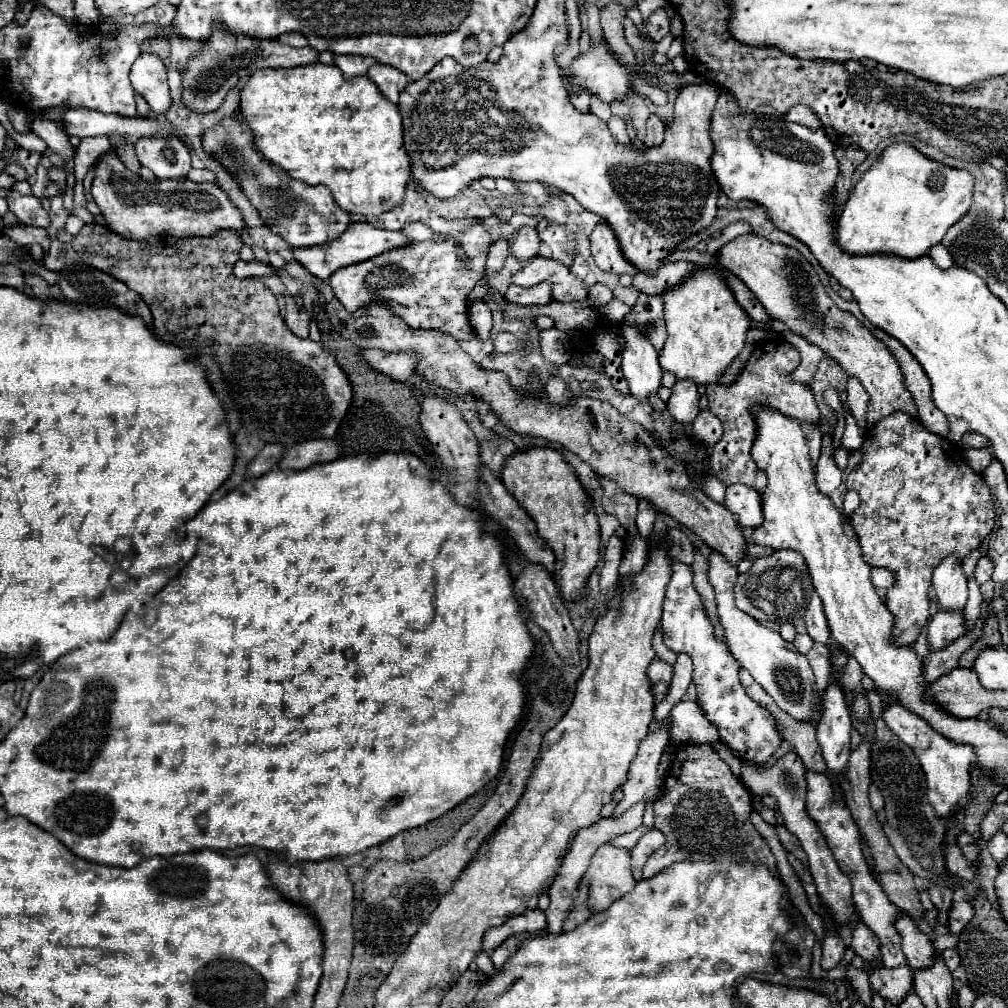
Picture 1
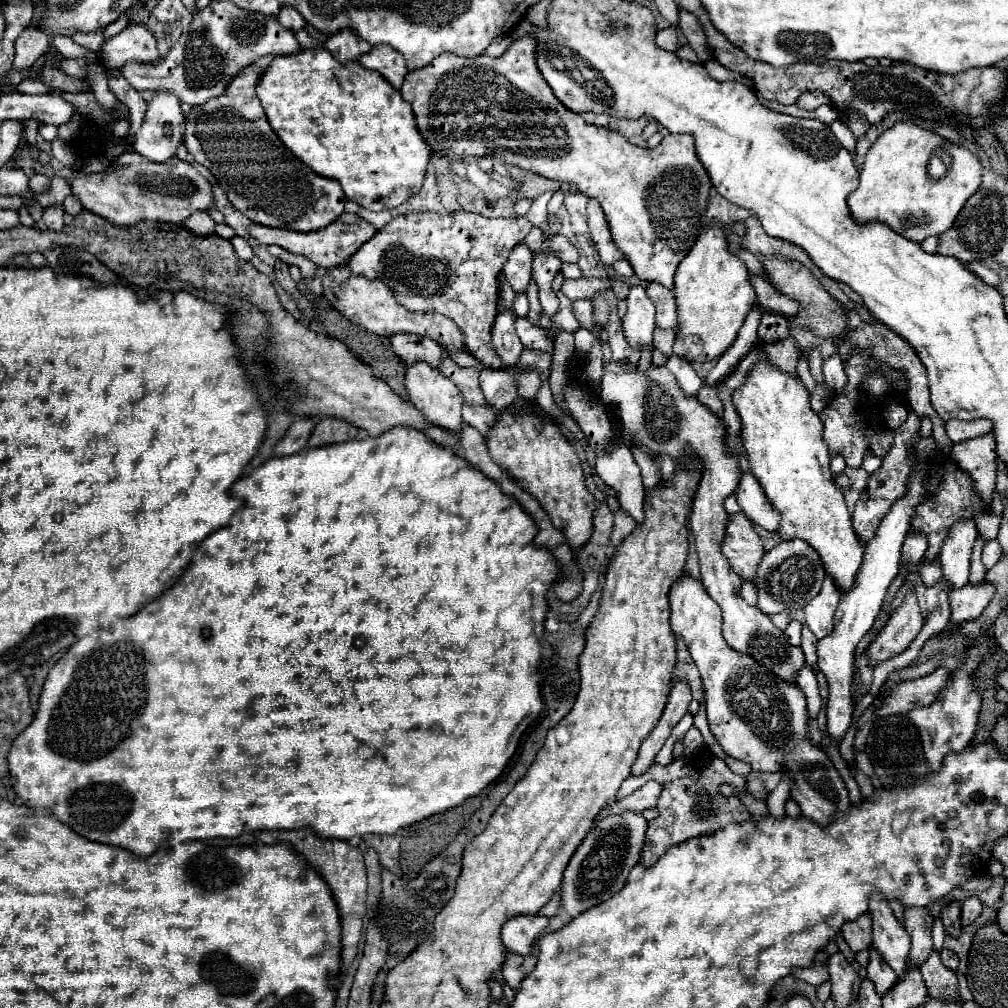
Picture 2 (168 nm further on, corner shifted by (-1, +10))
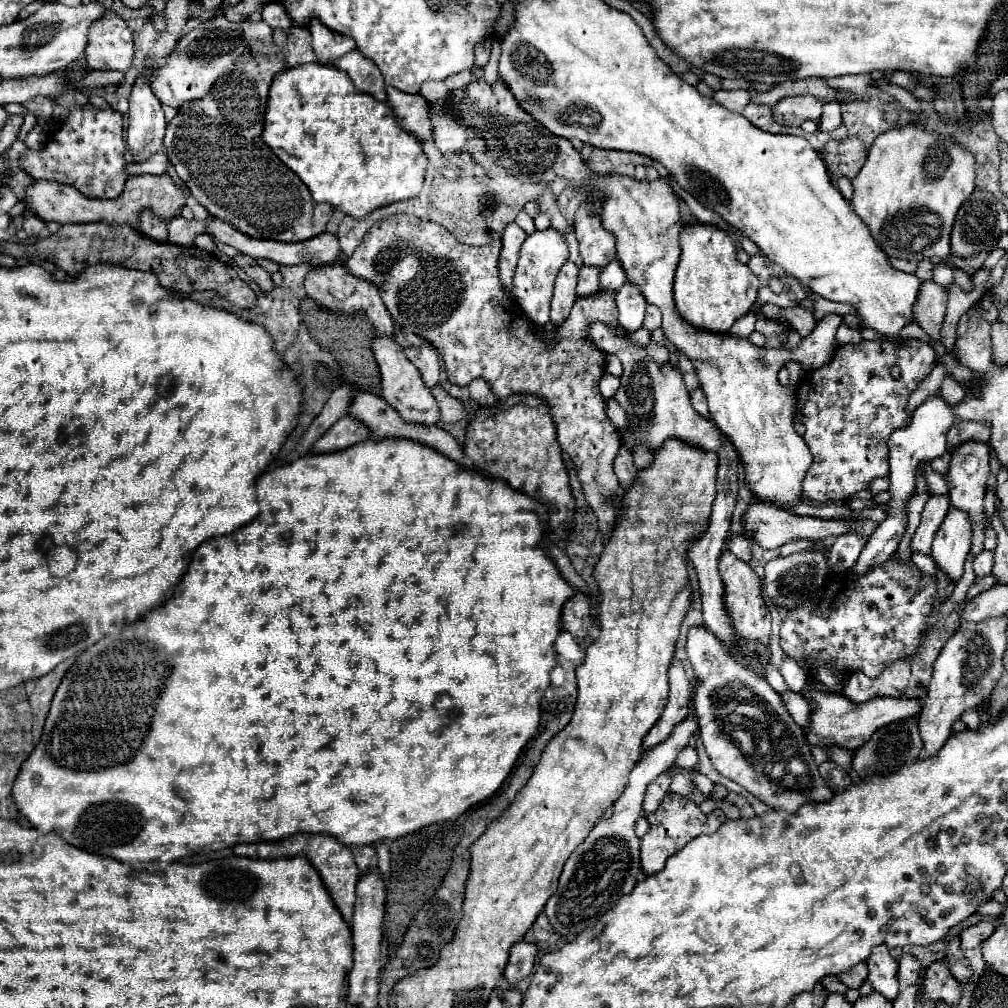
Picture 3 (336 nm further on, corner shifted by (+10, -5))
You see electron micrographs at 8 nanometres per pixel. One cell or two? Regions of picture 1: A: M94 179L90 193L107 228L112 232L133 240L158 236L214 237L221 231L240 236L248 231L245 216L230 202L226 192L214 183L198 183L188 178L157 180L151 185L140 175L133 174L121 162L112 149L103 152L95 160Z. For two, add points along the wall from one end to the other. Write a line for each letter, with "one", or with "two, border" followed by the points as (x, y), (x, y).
A: one

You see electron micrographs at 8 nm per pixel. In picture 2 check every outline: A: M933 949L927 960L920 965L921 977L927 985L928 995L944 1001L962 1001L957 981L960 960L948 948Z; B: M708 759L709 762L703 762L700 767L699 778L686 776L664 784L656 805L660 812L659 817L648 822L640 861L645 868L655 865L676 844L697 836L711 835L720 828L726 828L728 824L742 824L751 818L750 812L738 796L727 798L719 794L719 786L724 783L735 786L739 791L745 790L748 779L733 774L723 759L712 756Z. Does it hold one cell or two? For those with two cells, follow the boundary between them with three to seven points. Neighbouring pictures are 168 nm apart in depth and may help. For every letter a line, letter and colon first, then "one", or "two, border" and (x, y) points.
A: two, border (940, 952), (940, 961), (955, 971)
B: one

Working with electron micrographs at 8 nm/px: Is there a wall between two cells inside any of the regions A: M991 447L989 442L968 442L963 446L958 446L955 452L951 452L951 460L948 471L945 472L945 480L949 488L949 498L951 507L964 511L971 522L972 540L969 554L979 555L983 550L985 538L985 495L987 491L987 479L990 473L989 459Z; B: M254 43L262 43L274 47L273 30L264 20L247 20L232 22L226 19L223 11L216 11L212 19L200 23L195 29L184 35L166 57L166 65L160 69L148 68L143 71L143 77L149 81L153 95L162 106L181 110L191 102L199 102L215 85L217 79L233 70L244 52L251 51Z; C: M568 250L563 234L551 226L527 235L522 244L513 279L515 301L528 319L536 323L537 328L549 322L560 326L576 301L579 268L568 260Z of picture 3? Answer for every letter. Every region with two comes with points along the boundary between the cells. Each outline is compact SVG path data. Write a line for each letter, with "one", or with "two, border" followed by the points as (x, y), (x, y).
A: one
B: one
C: two, border (567, 260), (559, 267), (554, 280), (550, 300), (550, 321)

